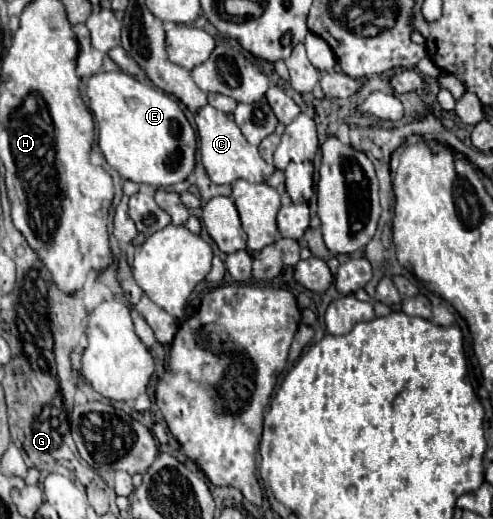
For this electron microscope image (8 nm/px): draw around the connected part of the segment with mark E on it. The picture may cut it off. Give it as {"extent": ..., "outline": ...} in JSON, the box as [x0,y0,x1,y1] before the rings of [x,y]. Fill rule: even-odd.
{"extent":[86,71,196,187],"outline":[[[124,71],[92,75],[86,95],[98,123],[98,145],[106,161],[124,179],[168,187],[194,171],[196,135],[172,95],[140,83]]]}

